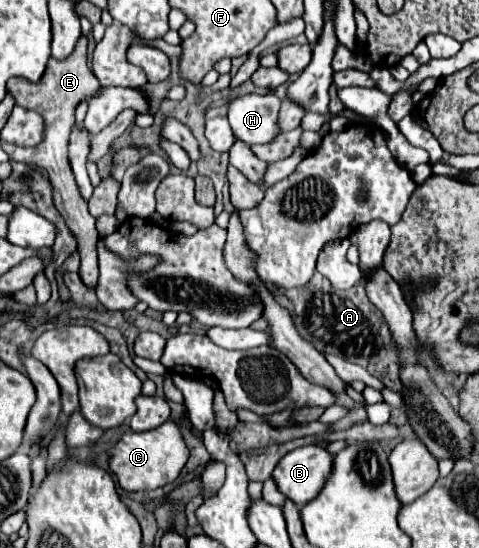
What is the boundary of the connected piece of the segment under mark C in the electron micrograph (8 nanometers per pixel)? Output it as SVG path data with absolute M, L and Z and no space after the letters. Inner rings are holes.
M168 420L150 432L126 432L114 446L112 458L108 460L110 472L116 474L120 488L126 492L156 490L160 486L172 484L188 460L188 448L182 440L178 426Z

